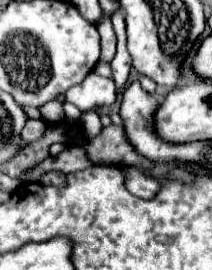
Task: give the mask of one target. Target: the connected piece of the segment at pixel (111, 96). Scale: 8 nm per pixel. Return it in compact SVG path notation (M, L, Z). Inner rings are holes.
M90 72L80 84L72 86L66 92L66 100L78 106L82 112L98 108L98 106L108 106L116 100L114 82L112 78L104 78L104 76Z

